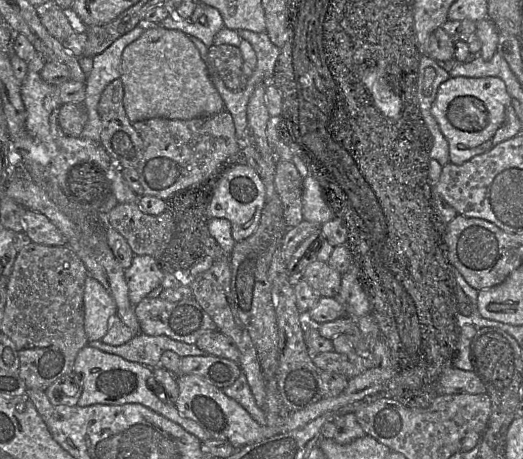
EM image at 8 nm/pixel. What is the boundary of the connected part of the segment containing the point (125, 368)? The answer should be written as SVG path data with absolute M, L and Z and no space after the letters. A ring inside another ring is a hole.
M85 346L78 352L75 358L73 372L81 378L82 392L77 406L140 403L179 424L201 442L210 438L210 435L198 423L184 417L173 403L163 401L149 388L148 379L153 376L153 369L148 366L128 361L119 355L106 353L91 346Z

